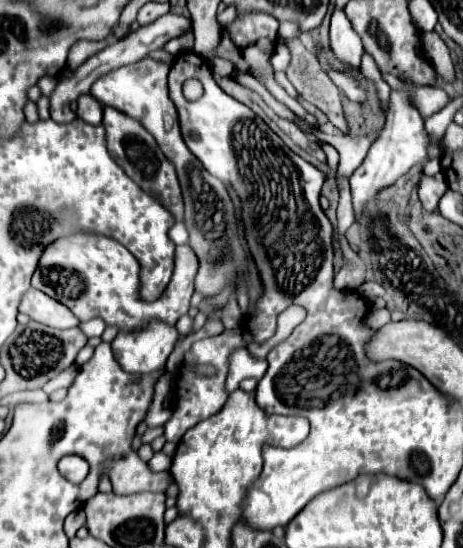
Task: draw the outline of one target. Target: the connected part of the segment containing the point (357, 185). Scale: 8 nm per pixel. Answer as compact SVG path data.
M392 91L390 95L390 111L386 117L386 125L380 131L378 139L370 145L366 159L362 165L352 173L350 187L352 187L352 201L354 201L354 213L356 217L364 211L366 203L376 197L376 193L388 185L392 185L398 177L408 173L412 165L424 163L428 159L428 149L432 145L430 135L424 129L424 121L416 107L412 105L412 97L408 93Z

